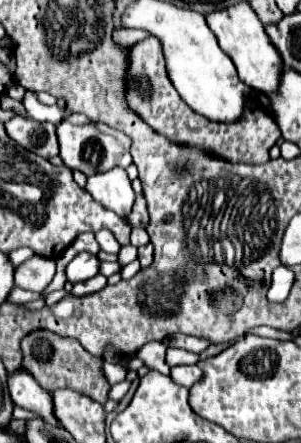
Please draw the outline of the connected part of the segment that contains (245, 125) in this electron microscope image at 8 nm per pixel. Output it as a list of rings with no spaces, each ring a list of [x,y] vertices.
[[[145,37],[143,41],[135,43],[129,49],[125,93],[127,93],[127,107],[135,115],[139,115],[147,125],[151,125],[157,133],[167,135],[167,139],[175,143],[185,143],[189,147],[213,151],[231,163],[251,163],[251,165],[267,163],[269,149],[281,137],[275,117],[257,101],[259,93],[255,91],[247,97],[243,115],[235,123],[215,123],[189,109],[189,105],[179,97],[179,93],[175,91],[173,83],[167,77],[165,59],[159,49],[159,41],[155,37]]]

